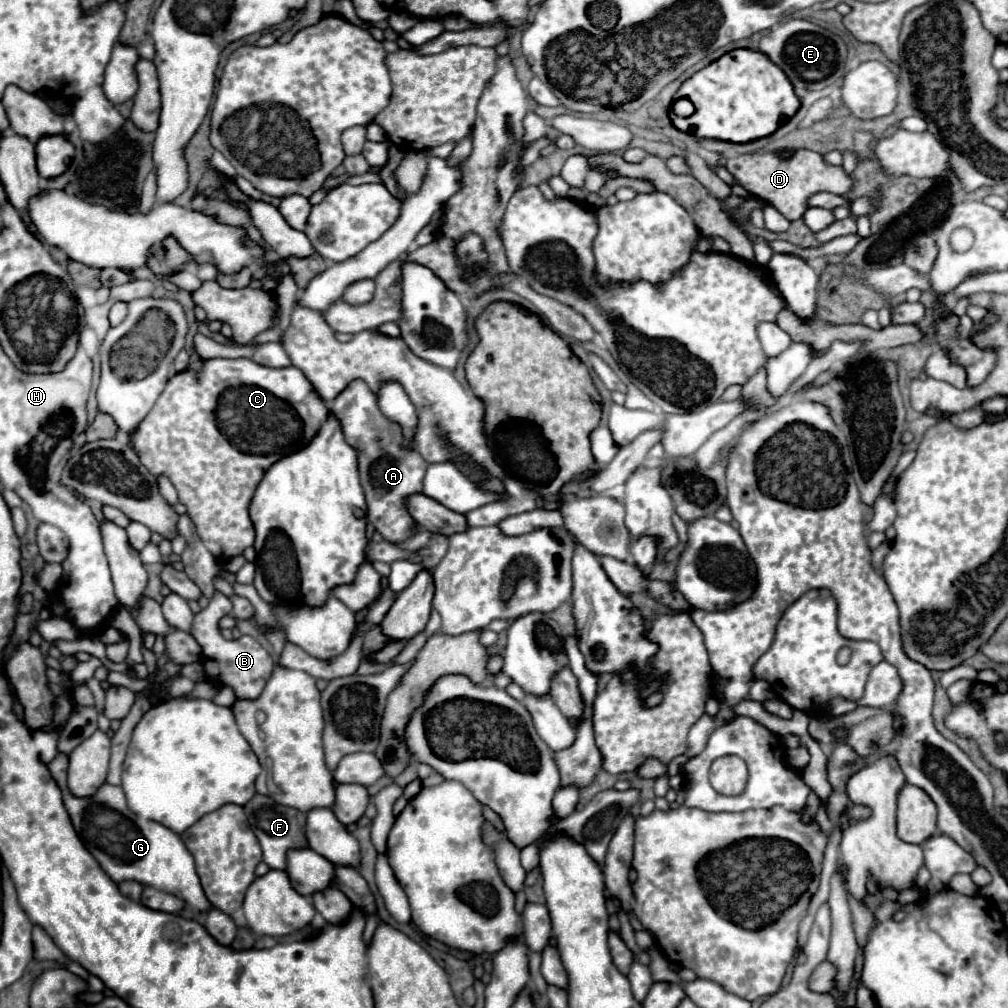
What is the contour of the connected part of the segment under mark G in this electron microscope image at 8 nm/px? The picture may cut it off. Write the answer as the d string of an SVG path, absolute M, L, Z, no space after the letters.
M59 753L49 763L49 771L63 791L63 803L73 821L73 827L77 829L77 835L85 843L87 851L97 859L101 869L115 883L133 879L141 885L151 885L155 889L175 893L195 911L205 911L211 907L195 873L193 857L177 833L155 821L141 819L133 811L129 811L123 789L117 785L103 783L93 801L91 797L71 797L71 791L67 789L67 761L63 753Z

